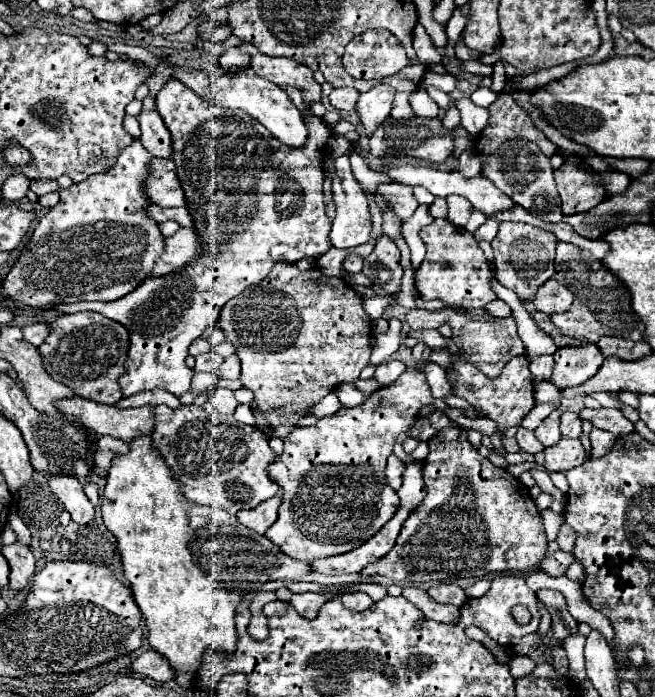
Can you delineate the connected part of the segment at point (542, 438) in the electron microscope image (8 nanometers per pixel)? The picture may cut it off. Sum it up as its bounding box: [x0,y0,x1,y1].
[535,410,561,448]

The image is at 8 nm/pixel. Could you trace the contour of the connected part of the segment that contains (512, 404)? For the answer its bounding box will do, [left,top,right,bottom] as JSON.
[447,358,535,432]

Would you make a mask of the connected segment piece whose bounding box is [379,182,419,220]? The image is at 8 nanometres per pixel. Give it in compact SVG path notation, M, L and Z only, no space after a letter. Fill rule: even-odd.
M389 182L389 184L381 184L379 186L379 192L381 196L385 196L389 200L389 204L393 206L393 212L405 220L409 216L413 216L413 212L417 210L419 202L413 198L411 194L411 186L401 186L401 184L395 184L395 182Z

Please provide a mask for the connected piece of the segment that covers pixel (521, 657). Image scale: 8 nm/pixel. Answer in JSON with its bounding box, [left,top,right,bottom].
[509,654,535,678]

